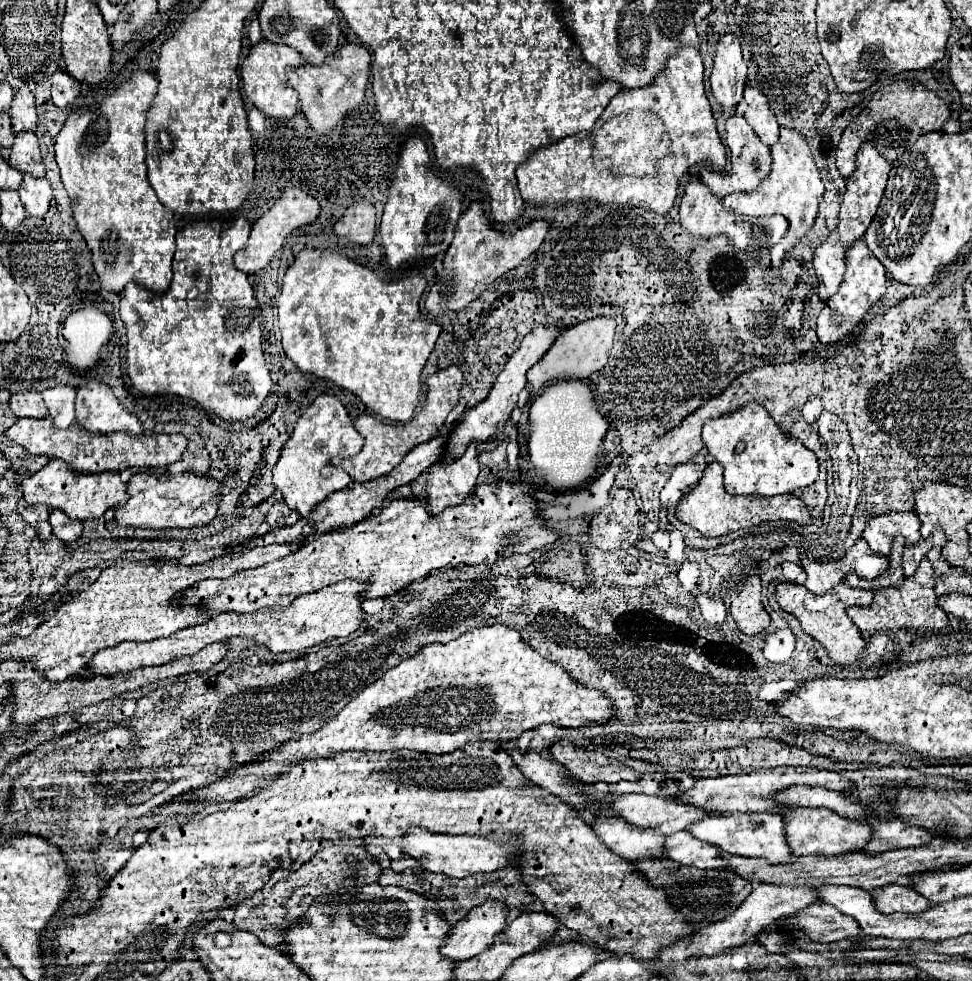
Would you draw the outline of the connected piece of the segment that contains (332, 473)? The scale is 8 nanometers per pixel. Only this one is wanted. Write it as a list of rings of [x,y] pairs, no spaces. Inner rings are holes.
[[[318,395],[306,413],[298,419],[290,439],[280,451],[280,459],[272,469],[274,487],[282,491],[282,497],[290,509],[296,509],[302,517],[322,503],[330,493],[346,489],[352,479],[342,469],[330,465],[332,457],[350,457],[362,449],[364,437],[356,431],[346,407],[334,395]]]

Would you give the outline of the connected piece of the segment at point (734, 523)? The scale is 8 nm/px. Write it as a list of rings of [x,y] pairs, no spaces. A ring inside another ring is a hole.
[[[716,461],[708,463],[708,467],[704,469],[704,475],[698,481],[698,485],[676,503],[676,511],[674,513],[676,513],[676,517],[682,523],[698,529],[706,537],[728,535],[732,531],[738,531],[738,529],[744,529],[744,527],[752,527],[754,523],[758,525],[762,521],[800,519],[802,525],[808,525],[812,521],[812,513],[808,511],[804,501],[794,497],[793,494],[776,495],[773,497],[728,495],[724,485],[722,485],[722,467]]]

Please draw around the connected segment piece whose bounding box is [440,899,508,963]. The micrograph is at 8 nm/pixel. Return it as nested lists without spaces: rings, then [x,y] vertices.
[[[488,899],[488,903],[474,907],[448,931],[440,953],[452,963],[472,959],[472,955],[488,949],[488,943],[492,943],[504,927],[508,927],[508,907],[502,901]]]

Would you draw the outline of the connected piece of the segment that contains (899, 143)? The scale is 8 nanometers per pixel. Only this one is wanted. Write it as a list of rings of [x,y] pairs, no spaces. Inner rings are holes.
[[[896,81],[892,85],[886,85],[874,93],[868,107],[856,119],[852,119],[850,127],[844,131],[844,137],[840,139],[838,147],[836,165],[842,177],[848,177],[854,171],[856,151],[864,141],[874,141],[878,153],[884,159],[896,161],[906,149],[912,147],[912,143],[916,143],[920,135],[926,135],[930,131],[942,131],[942,125],[948,121],[948,117],[950,117],[948,105],[924,85],[918,83],[916,87],[912,87],[910,81]]]

